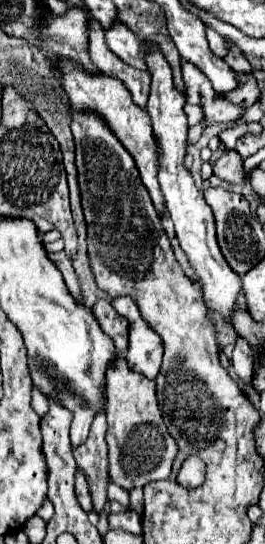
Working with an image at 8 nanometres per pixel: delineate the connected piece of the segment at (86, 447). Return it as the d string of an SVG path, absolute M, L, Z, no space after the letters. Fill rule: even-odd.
M99 409L93 417L89 439L73 449L77 467L85 471L91 497L93 497L93 509L97 513L103 513L107 505L107 485L109 485L109 457L107 457L107 421L105 421L105 411Z

